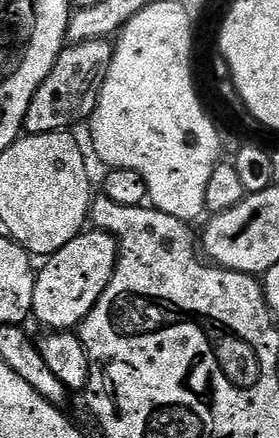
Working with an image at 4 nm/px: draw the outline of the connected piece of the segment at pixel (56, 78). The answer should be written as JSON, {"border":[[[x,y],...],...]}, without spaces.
{"border":[[[108,40],[83,42],[77,46],[68,44],[54,64],[54,72],[46,76],[46,84],[34,92],[34,100],[26,112],[24,130],[28,134],[55,134],[67,131],[68,126],[91,119],[106,72],[110,72],[114,46]]]}

